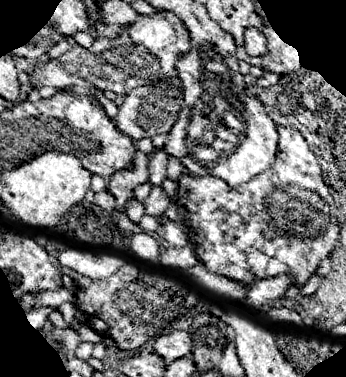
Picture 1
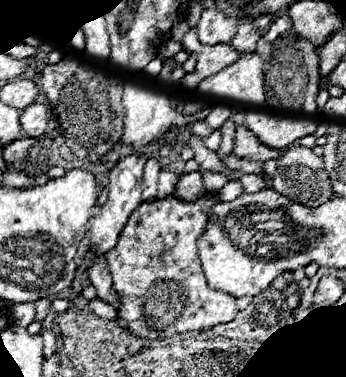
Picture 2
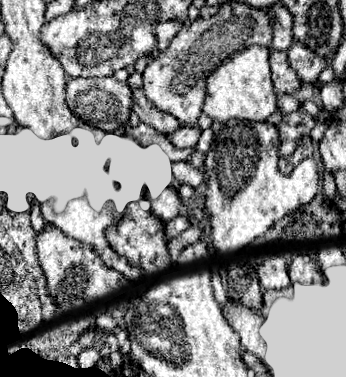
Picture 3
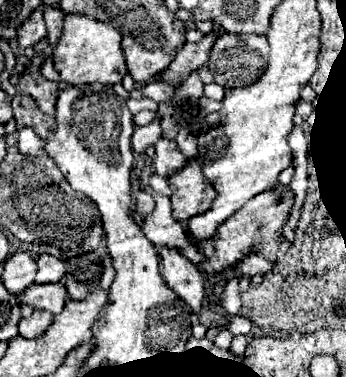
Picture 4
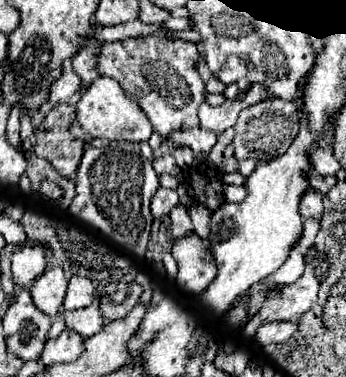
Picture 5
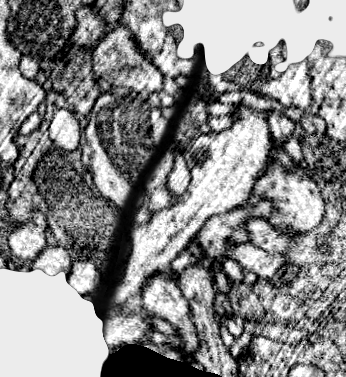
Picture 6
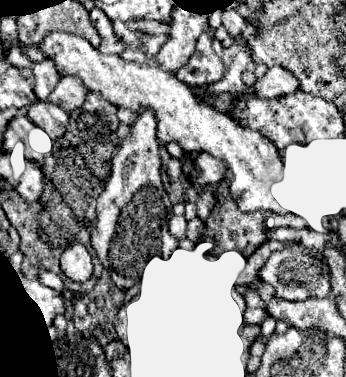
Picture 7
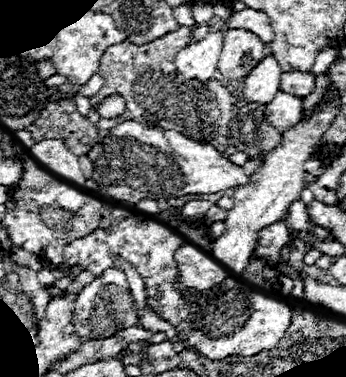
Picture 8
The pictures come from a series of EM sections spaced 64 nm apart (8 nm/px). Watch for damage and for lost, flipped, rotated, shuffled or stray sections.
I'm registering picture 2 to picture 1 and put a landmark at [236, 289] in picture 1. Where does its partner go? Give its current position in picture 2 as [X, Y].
[109, 230]

